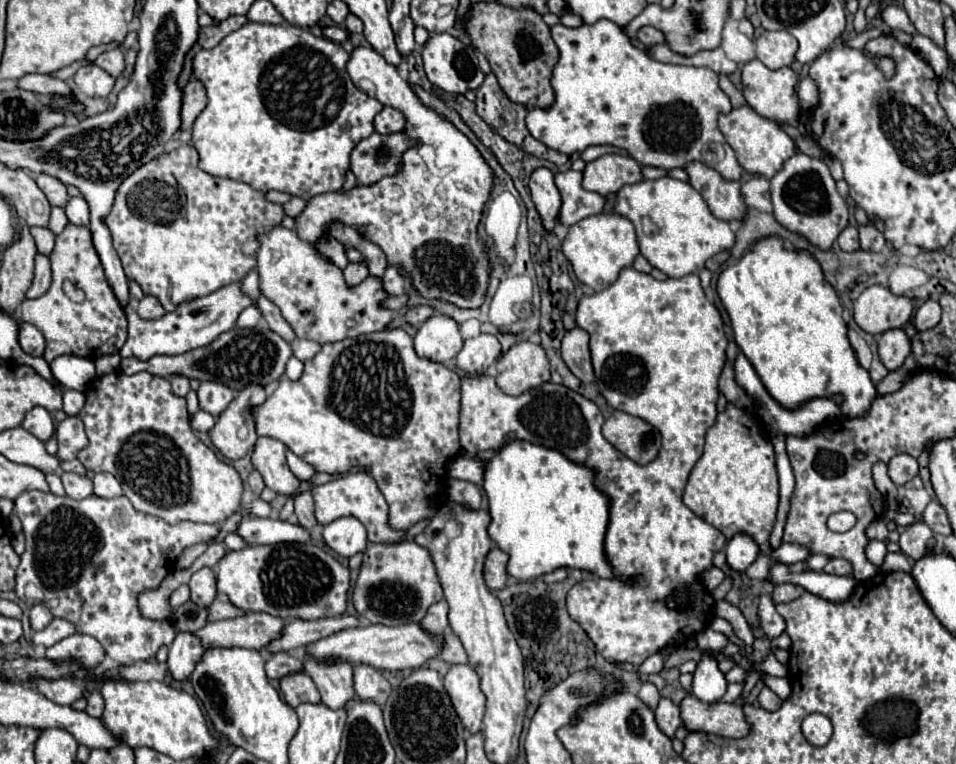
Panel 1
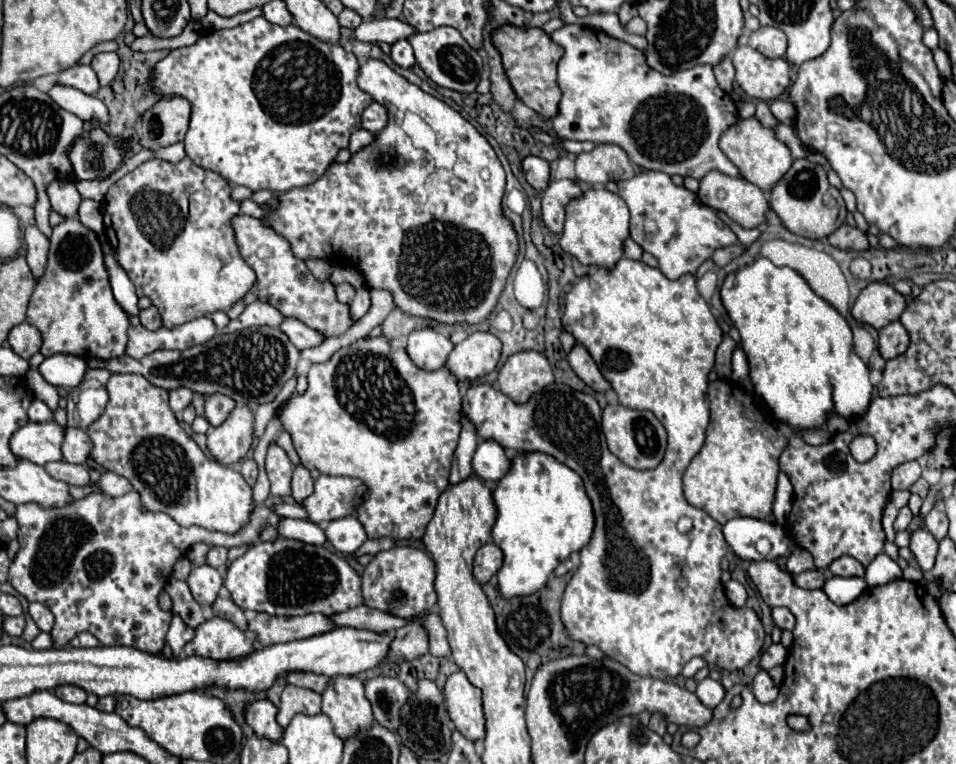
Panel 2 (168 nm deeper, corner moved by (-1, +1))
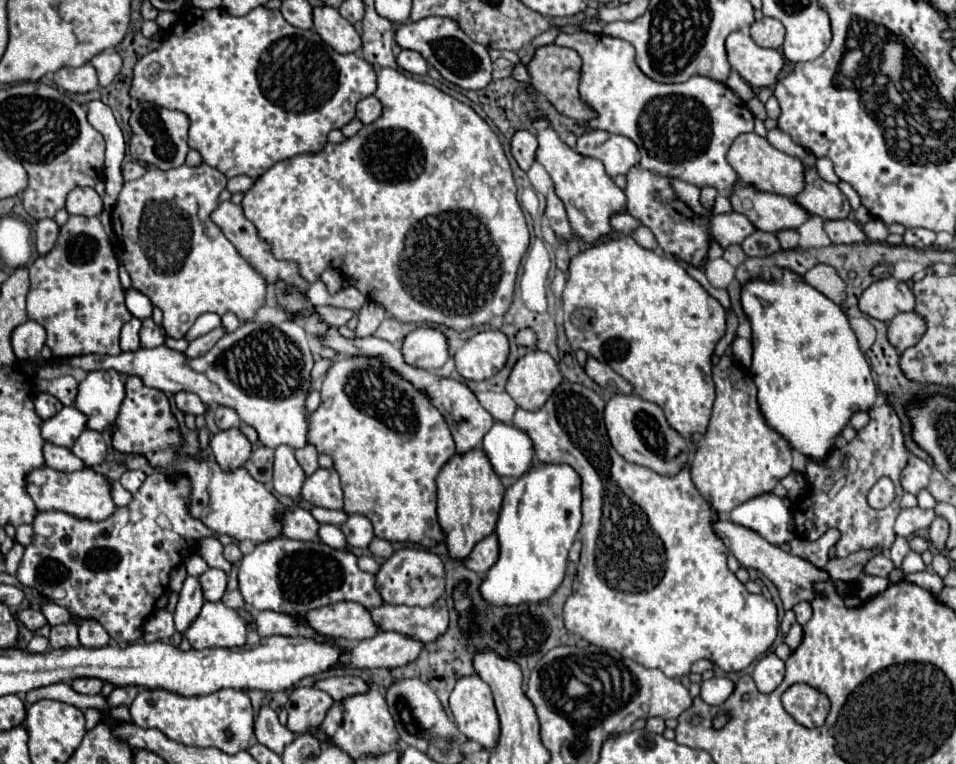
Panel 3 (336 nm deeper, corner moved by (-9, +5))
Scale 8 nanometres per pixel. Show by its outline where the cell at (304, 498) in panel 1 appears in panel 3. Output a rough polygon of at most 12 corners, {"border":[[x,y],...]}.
{"border":[[306,443],[294,457],[306,475],[318,469],[318,453]]}

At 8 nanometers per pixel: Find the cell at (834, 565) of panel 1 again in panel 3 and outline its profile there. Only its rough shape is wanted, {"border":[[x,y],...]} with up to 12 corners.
{"border":[[884,555],[872,557],[864,571],[888,577],[894,563]]}

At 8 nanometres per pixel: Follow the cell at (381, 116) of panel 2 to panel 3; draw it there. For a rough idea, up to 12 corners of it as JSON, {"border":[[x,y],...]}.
{"border":[[370,95],[356,105],[356,117],[372,123],[382,113],[380,101]]}

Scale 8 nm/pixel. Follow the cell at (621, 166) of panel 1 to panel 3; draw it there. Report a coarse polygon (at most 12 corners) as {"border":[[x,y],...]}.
{"border":[[600,129],[580,135],[576,151],[600,159],[610,177],[640,161],[634,141]]}

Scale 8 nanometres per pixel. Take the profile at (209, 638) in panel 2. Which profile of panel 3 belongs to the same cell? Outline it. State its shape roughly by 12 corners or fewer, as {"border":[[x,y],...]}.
{"border":[[206,601],[184,635],[194,649],[246,643],[246,623]]}

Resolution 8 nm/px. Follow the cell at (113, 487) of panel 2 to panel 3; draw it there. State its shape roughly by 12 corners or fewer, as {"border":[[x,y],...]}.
{"border":[[126,471],[120,485],[130,493],[142,487],[146,475],[142,471]]}

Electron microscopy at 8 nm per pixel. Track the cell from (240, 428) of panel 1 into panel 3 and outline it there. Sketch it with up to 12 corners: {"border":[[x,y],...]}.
{"border":[[240,429],[210,439],[214,461],[234,471],[250,457],[250,443]]}

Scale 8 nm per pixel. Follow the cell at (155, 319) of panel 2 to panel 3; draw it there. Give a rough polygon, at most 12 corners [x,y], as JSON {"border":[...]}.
{"border":[[152,319],[142,321],[140,345],[160,347],[164,337]]}

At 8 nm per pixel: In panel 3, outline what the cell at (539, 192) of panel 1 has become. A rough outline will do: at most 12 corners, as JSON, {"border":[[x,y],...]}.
{"border":[[530,131],[512,135],[512,157],[528,171],[536,157]]}

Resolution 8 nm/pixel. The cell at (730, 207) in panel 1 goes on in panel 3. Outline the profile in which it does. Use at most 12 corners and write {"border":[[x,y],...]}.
{"border":[[736,187],[730,203],[756,229],[778,233],[810,219],[794,199]]}

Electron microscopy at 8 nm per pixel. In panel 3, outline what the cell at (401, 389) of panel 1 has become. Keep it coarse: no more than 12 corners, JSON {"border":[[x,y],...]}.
{"border":[[334,361],[308,443],[376,537],[446,539],[436,473],[456,453],[424,393]]}

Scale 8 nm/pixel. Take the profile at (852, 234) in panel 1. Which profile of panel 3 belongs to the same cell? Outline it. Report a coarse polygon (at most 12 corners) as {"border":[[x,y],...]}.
{"border":[[850,219],[824,221],[832,243],[862,243],[864,231]]}

